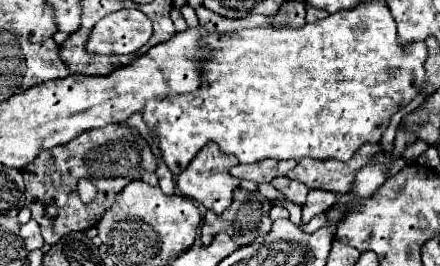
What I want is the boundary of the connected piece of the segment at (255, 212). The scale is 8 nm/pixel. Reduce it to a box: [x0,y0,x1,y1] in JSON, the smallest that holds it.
[200,189,272,247]

